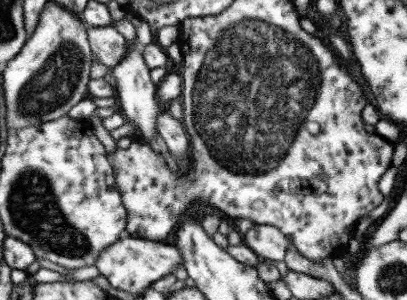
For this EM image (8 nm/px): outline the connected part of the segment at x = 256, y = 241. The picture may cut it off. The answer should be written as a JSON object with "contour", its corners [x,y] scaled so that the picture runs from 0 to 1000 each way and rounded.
{"contour":[[[641,747],[624,750],[595,793],[627,847],[676,877],[698,867],[715,810],[686,760]]]}

